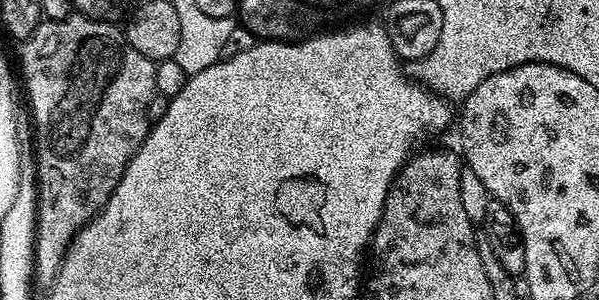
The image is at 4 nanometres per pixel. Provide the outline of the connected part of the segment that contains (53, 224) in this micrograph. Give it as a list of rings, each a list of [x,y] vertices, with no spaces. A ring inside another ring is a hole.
[[[71,16],[57,20],[43,20],[38,25],[31,38],[25,39],[22,50],[22,74],[26,77],[26,94],[30,97],[30,110],[34,113],[34,138],[38,141],[38,166],[37,175],[37,231],[34,240],[34,274],[43,284],[54,281],[58,274],[58,268],[70,241],[75,234],[94,217],[95,213],[102,209],[104,203],[110,199],[116,184],[122,179],[126,171],[126,165],[132,160],[132,156],[138,151],[142,141],[148,133],[148,121],[146,122],[146,109],[154,98],[154,89],[158,86],[158,78],[154,75],[155,63],[132,48],[126,40],[126,35],[121,29],[117,30],[109,21],[95,20],[83,16]]]

